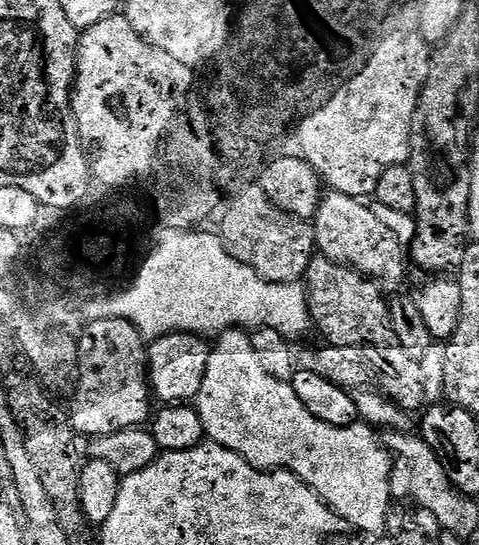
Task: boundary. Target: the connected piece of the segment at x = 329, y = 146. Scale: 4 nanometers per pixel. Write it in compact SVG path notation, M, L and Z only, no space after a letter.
M420 34L396 35L400 36L384 36L371 49L376 53L376 60L372 61L368 71L343 81L335 89L336 100L314 117L305 115L296 128L296 140L300 143L299 155L331 191L357 198L371 197L375 193L379 179L388 168L407 165L412 119L420 90L424 87L424 77L428 75L430 48Z

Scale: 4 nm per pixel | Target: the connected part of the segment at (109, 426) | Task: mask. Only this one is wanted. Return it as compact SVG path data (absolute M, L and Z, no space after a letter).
M105 318L85 328L78 336L80 366L75 377L76 409L70 412L72 427L81 437L95 438L147 425L150 381L144 337L130 321L122 318Z

